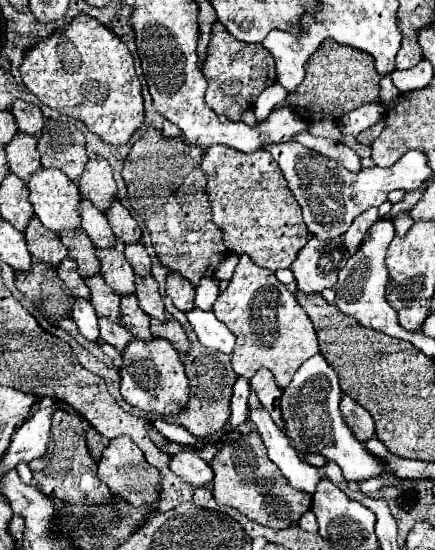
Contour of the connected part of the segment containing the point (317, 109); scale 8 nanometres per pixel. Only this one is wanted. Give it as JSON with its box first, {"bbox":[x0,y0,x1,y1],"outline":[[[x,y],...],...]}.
{"bbox":[290,38,380,122],"outline":[[[326,38],[326,42],[322,42],[322,46],[308,58],[306,78],[298,86],[298,92],[294,92],[294,102],[290,104],[290,108],[306,122],[338,122],[346,112],[362,104],[380,102],[378,82],[380,76],[374,70],[374,58],[370,58],[370,54]]]}

